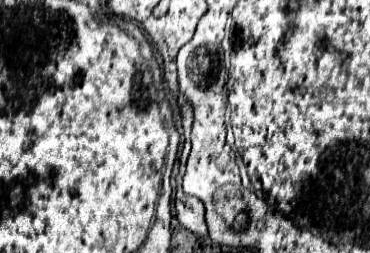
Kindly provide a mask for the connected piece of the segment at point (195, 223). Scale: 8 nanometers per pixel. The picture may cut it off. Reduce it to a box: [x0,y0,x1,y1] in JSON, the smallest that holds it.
[176,189,208,237]

